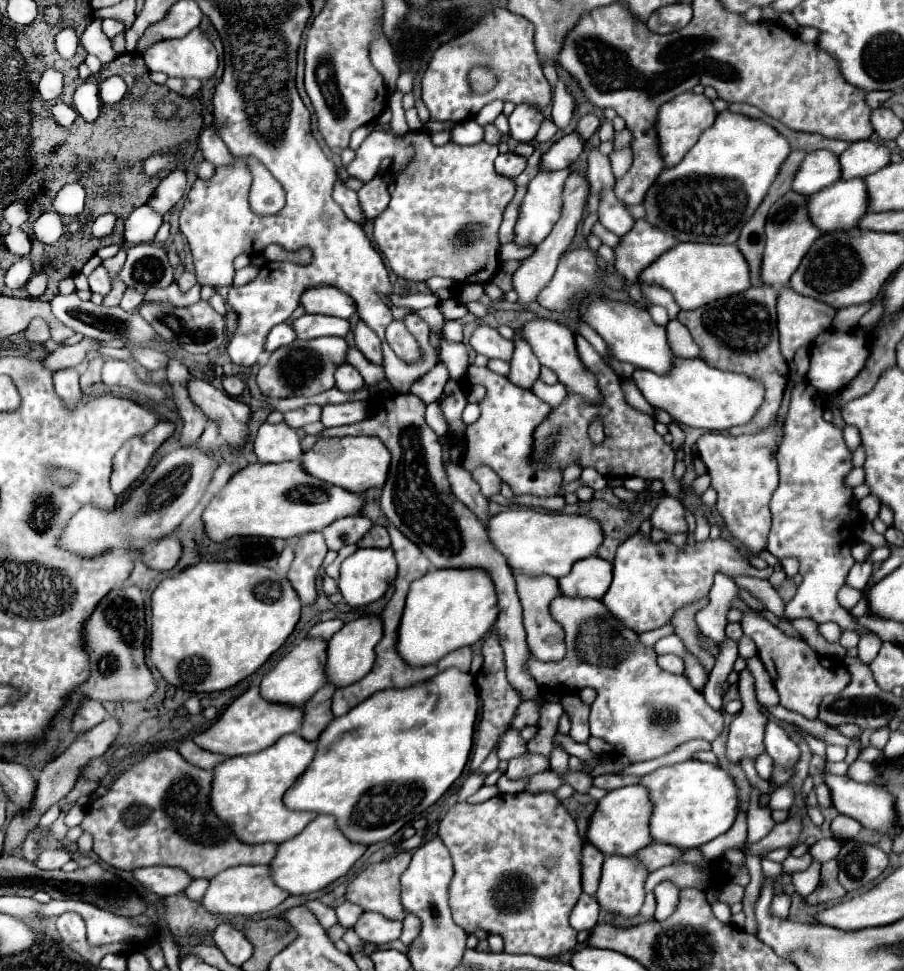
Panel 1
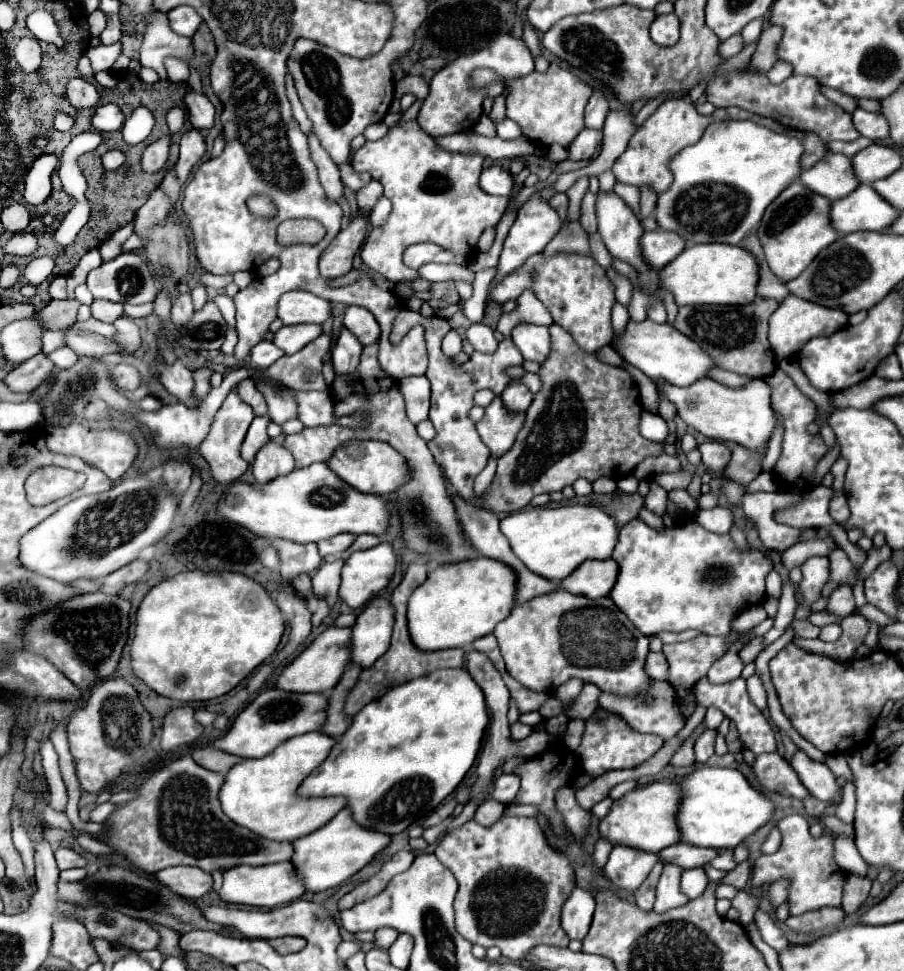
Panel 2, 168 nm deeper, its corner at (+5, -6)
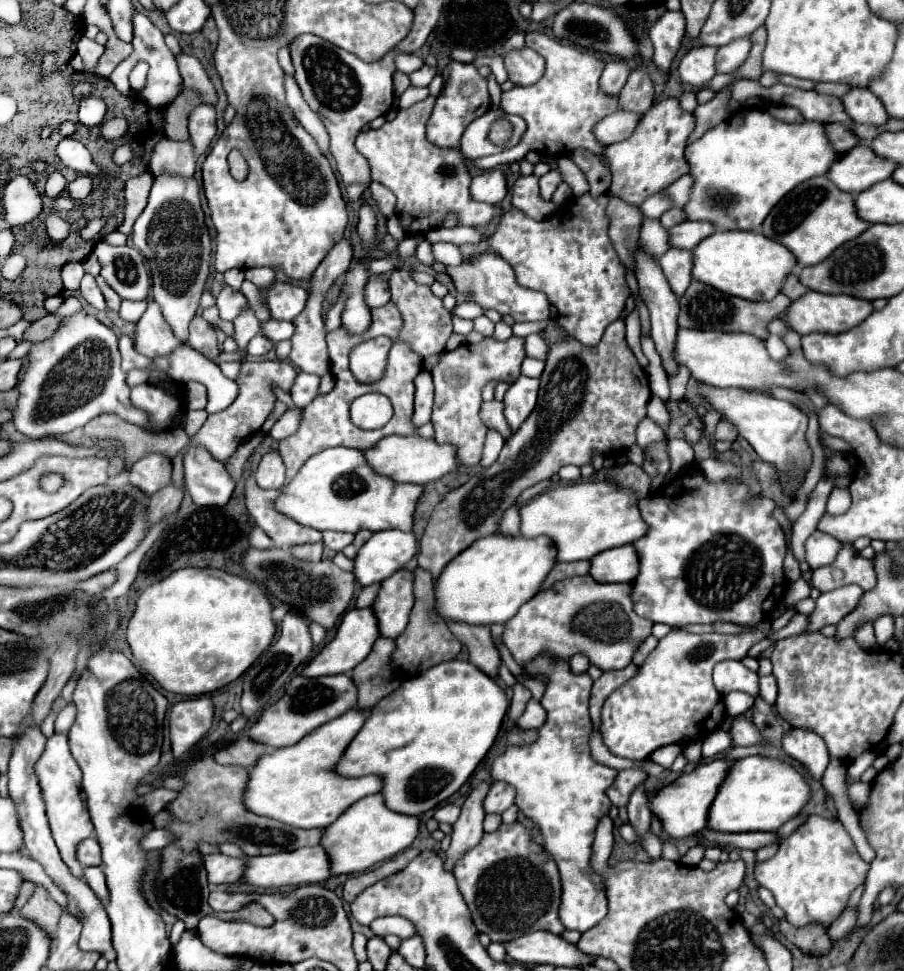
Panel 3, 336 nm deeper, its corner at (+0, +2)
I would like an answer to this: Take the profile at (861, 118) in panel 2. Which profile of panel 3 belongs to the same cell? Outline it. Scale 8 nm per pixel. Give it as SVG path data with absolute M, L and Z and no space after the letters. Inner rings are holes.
M852 87L844 97L842 105L854 123L868 123L868 125L884 125L888 121L888 113L876 95L870 89Z

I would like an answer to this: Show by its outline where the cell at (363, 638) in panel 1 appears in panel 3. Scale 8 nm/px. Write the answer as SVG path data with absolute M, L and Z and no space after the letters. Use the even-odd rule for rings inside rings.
M400 569L382 581L380 593L372 605L382 637L396 639L408 625L408 617L414 607L412 575L414 571Z

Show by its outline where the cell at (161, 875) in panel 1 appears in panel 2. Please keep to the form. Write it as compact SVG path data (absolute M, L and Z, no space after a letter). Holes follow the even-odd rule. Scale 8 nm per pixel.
M183 865L157 871L153 877L155 877L155 881L165 883L165 887L171 887L171 891L175 891L177 895L181 895L185 899L199 899L213 885L213 879L209 873L205 873L197 867L183 867Z

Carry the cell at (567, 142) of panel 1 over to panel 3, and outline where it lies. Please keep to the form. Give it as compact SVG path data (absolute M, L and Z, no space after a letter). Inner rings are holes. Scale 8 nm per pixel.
M616 111L608 117L604 117L596 127L594 127L594 135L596 139L600 139L600 143L604 147L624 141L628 135L632 135L632 129L636 129L636 125L640 123L642 113L630 113L630 111Z

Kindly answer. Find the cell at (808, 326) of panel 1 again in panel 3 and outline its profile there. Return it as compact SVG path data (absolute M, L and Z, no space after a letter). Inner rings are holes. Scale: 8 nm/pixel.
M808 291L800 299L796 299L788 309L788 323L790 329L794 329L800 335L806 333L844 333L852 327L856 327L860 321L864 321L872 313L872 303L866 299L856 299L850 295L824 295L816 291Z

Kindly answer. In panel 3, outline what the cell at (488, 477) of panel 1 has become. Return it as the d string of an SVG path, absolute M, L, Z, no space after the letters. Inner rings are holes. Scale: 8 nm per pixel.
M510 337L508 341L482 339L476 345L460 345L460 349L444 351L440 363L432 369L434 379L434 411L432 425L436 431L438 443L452 443L458 447L460 457L466 457L466 465L474 467L480 463L482 447L488 427L480 419L482 405L482 387L494 377L508 377L508 383L514 383L520 377L520 365L526 357L524 339Z

